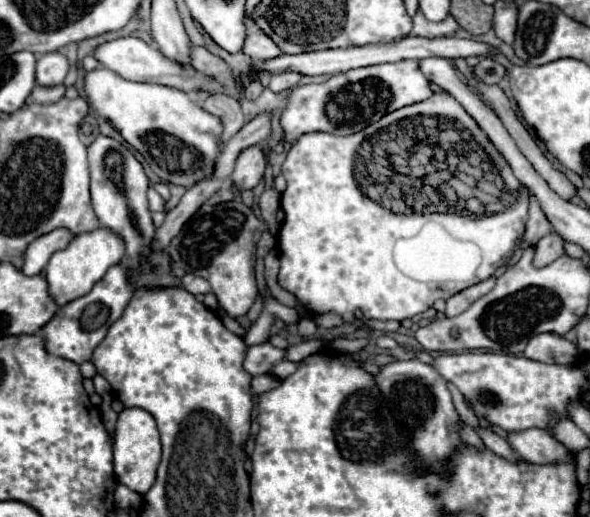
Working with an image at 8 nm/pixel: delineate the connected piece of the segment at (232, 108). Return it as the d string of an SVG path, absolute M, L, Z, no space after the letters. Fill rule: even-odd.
M214 93L214 95L208 95L202 107L204 111L208 111L210 115L216 115L222 121L224 125L224 131L220 135L222 143L226 143L232 135L236 135L236 131L240 131L240 127L244 127L244 115L238 99L234 97L228 97L224 93Z

